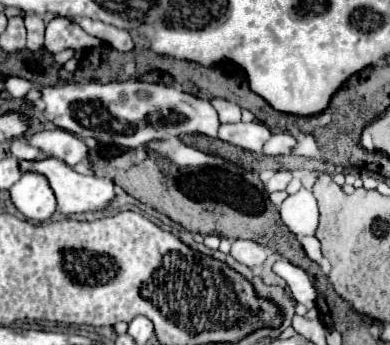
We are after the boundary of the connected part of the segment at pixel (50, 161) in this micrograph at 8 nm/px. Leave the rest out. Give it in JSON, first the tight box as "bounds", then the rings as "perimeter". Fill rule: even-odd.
{"bounds":[19,156,115,216],"perimeter":[[[45,156],[43,160],[19,160],[19,170],[21,172],[37,172],[37,174],[45,176],[49,186],[51,186],[51,190],[57,196],[57,208],[67,216],[105,208],[115,196],[111,180],[105,180],[105,178],[99,178],[99,176],[79,174],[69,164],[65,164],[63,160],[59,160],[55,156]]]}

